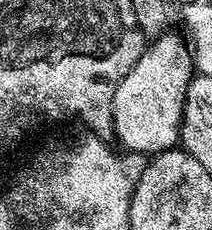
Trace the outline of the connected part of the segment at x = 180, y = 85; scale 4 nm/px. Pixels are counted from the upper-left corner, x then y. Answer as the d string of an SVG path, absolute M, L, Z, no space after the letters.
M167 31L153 40L145 48L138 63L134 63L130 75L126 75L126 79L122 79L122 83L116 85L112 104L112 127L115 140L120 140L129 154L155 155L167 149L177 148L180 140L180 124L184 114L184 100L188 94L188 84L192 82L194 76L189 42L179 32L177 33Z

